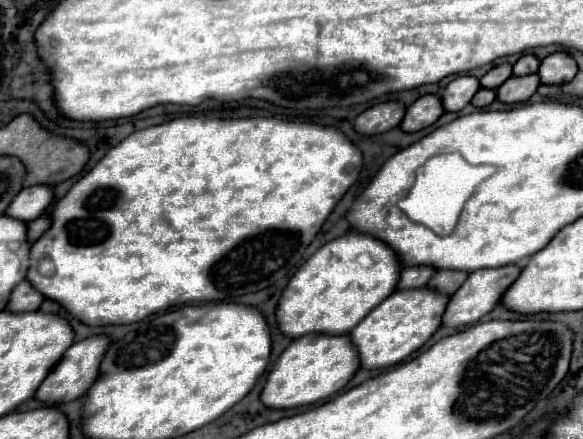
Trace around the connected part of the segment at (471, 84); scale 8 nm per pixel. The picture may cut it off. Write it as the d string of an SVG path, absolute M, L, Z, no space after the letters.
M459 76L455 78L447 88L445 92L441 94L441 100L443 100L443 106L445 110L449 112L457 112L461 110L471 98L473 94L479 90L479 80L475 76Z

